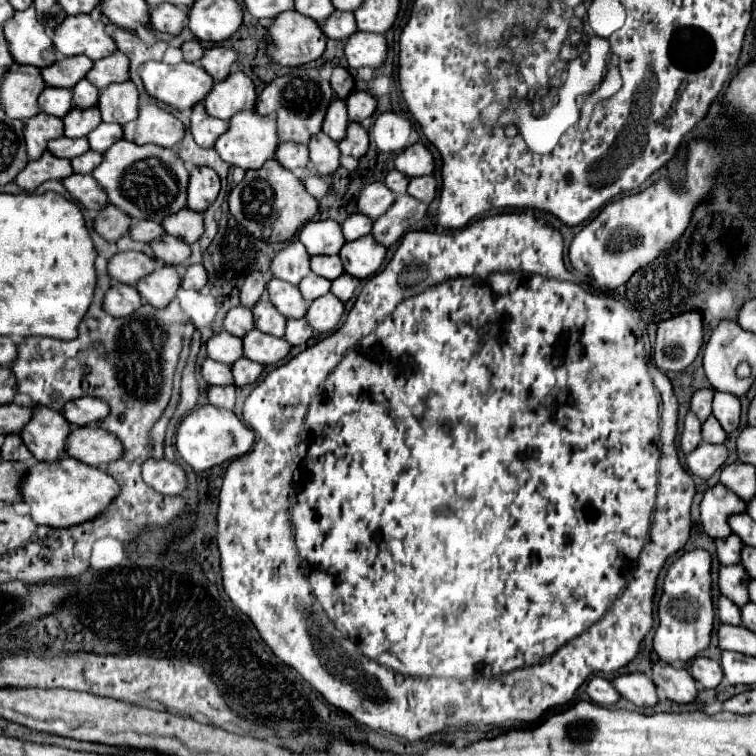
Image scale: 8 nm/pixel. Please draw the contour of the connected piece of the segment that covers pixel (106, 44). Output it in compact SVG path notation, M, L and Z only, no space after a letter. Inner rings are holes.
M91 15L67 17L53 37L53 45L61 57L87 55L97 61L117 51L117 43L105 31L103 21L95 21Z

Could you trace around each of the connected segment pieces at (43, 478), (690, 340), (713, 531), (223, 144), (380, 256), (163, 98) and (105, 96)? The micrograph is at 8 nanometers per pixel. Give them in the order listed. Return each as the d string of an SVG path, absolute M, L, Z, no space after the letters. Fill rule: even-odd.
M65 457L57 463L37 463L29 467L29 475L21 483L21 493L23 501L31 507L33 521L53 529L65 529L93 521L101 515L119 495L119 485L103 469L89 467L73 457Z
M697 311L663 321L657 329L653 363L661 371L683 371L699 355L703 345L703 321Z
M715 485L709 489L701 501L701 525L711 537L729 537L733 531L729 527L729 517L745 513L747 503L729 491L725 485Z
M241 111L237 117L231 117L229 131L221 135L215 143L215 149L223 161L241 169L261 169L265 161L275 157L275 149L279 147L277 137L277 117L275 115L259 115L257 111Z
M365 235L361 239L345 243L339 255L345 265L345 273L357 279L367 279L381 269L387 255L387 247L375 241L371 235Z
M149 61L149 63L145 63L141 67L141 79L143 79L145 89L149 91L151 97L155 97L161 103L171 105L177 111L189 111L189 109L193 109L197 103L201 103L209 95L211 87L215 83L213 77L201 65L195 65L195 63L167 65L167 63L161 63L161 61Z
M131 81L113 83L99 97L99 111L103 121L129 123L139 115L139 91Z

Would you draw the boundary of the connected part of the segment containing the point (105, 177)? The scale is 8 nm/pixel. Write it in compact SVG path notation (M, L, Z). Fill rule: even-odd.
M121 139L103 155L103 163L95 169L93 177L105 187L109 201L121 211L129 213L133 221L151 219L159 223L167 215L173 215L187 205L189 171L181 157L167 147L153 143L137 145Z

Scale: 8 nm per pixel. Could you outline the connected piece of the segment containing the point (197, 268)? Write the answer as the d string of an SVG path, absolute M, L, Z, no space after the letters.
M191 265L187 269L187 273L183 275L183 281L181 281L181 287L183 289L203 289L207 285L209 277L207 277L207 269L203 265Z

